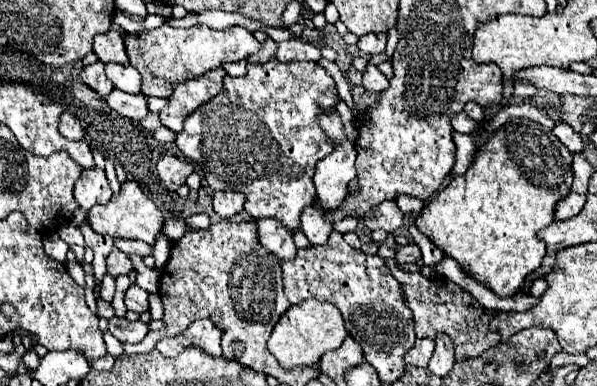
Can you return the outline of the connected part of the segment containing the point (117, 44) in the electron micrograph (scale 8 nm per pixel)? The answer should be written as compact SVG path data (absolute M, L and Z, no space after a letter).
M114 22L110 32L106 36L96 36L94 38L94 52L98 54L98 60L108 64L128 64L128 54L126 54L126 44L124 44L126 32Z

